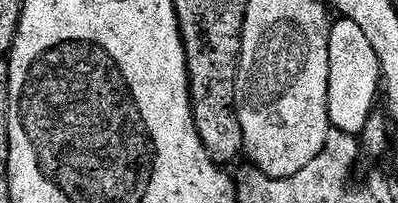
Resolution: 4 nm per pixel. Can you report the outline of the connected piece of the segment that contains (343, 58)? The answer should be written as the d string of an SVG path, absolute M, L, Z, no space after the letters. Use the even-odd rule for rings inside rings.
M338 19L330 27L330 124L339 133L361 134L366 120L375 112L374 100L380 97L382 65L366 32L349 19Z

